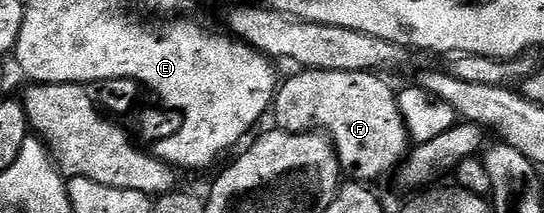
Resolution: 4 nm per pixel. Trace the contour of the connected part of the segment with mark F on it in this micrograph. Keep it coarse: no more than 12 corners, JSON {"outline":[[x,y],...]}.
{"outline":[[299,69],[275,90],[285,133],[324,134],[344,178],[409,152],[382,76]]}

